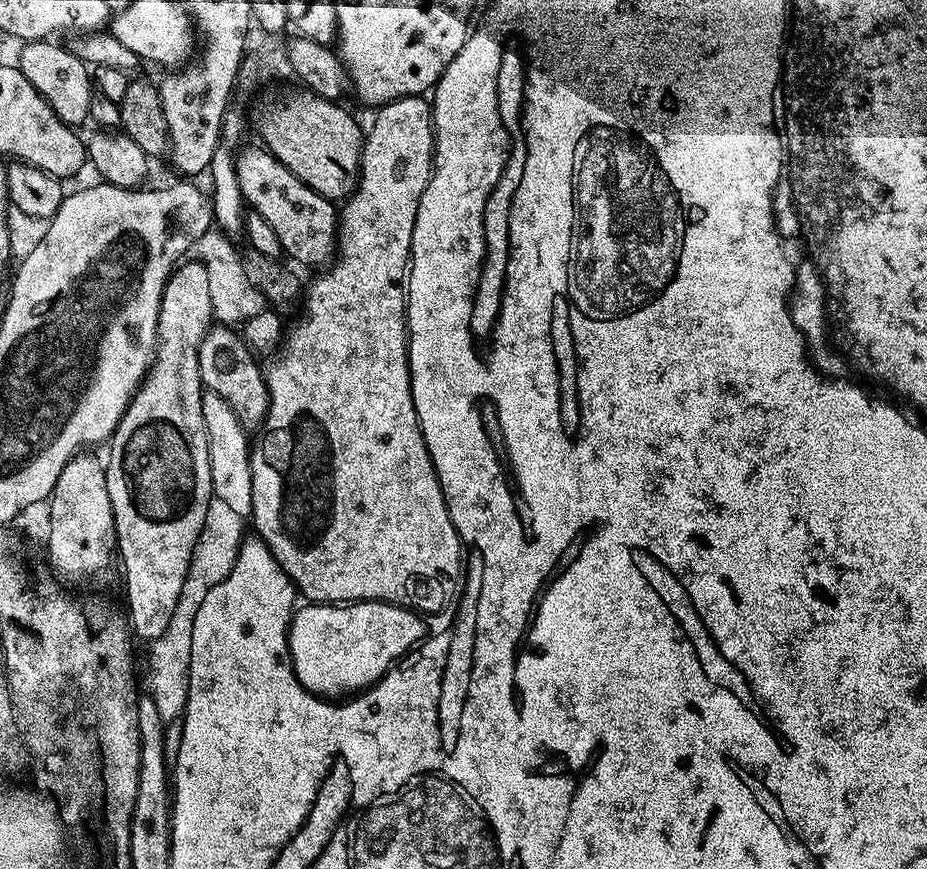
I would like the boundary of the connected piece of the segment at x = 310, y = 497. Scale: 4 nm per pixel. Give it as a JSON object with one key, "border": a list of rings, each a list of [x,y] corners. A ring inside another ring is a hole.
{"border":[[[403,96],[397,100],[392,100],[389,104],[379,105],[375,109],[376,121],[372,124],[372,129],[367,129],[364,137],[364,148],[360,152],[360,179],[356,181],[356,188],[347,200],[343,201],[342,207],[338,212],[338,231],[336,233],[336,243],[338,251],[334,259],[323,269],[324,272],[312,285],[307,285],[306,295],[303,297],[304,317],[296,320],[292,324],[292,329],[287,329],[286,335],[282,340],[282,347],[271,357],[268,368],[264,372],[264,381],[268,386],[268,413],[262,425],[261,434],[257,440],[251,441],[251,456],[249,466],[252,470],[253,480],[253,508],[250,515],[250,524],[256,527],[255,535],[263,543],[268,545],[270,554],[282,566],[282,570],[296,585],[296,591],[301,597],[304,596],[308,602],[351,602],[351,601],[384,601],[390,604],[398,604],[404,608],[413,609],[420,614],[426,612],[436,612],[439,608],[444,608],[448,604],[448,599],[452,595],[455,597],[458,592],[458,581],[462,576],[462,541],[456,528],[452,524],[452,519],[448,513],[448,503],[444,501],[444,495],[440,489],[440,480],[436,477],[436,468],[432,465],[432,456],[428,453],[428,447],[424,441],[424,432],[420,429],[420,419],[416,417],[416,407],[412,401],[412,376],[408,372],[408,326],[406,323],[406,273],[410,267],[410,257],[412,255],[412,235],[414,234],[414,222],[418,214],[418,202],[426,190],[426,186],[432,177],[432,156],[436,152],[436,135],[432,133],[432,106],[424,96]]]}

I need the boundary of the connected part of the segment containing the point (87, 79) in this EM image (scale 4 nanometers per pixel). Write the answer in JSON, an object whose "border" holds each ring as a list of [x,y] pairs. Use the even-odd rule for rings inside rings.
{"border":[[[50,40],[27,41],[21,48],[16,66],[25,74],[27,81],[46,98],[49,106],[64,122],[73,126],[85,123],[89,119],[89,106],[94,89],[89,67],[71,49],[62,48]]]}

